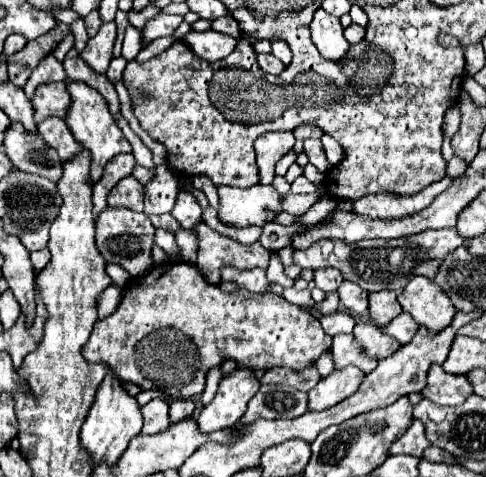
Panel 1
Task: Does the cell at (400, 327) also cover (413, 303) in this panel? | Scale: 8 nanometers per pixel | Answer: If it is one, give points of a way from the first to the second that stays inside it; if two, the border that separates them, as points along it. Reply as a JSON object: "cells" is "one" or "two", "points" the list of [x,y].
{"cells":"two","points":[[404,311],[408,312],[416,320],[416,323],[420,324],[420,327]]}

